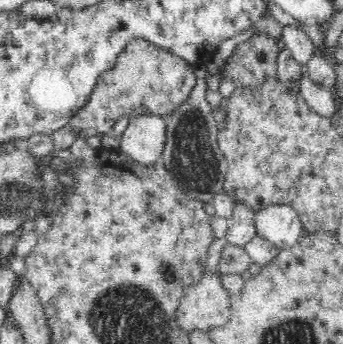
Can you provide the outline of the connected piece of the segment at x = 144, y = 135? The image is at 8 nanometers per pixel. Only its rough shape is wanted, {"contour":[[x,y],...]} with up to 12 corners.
{"contour":[[129,116],[119,150],[153,165],[166,144],[167,118]]}

